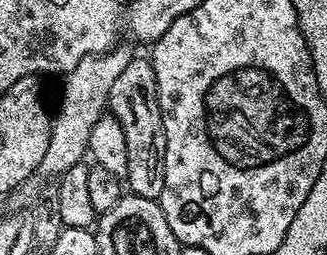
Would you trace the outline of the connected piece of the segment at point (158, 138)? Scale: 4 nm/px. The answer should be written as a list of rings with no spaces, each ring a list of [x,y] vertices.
[[[136,56],[129,63],[129,67],[121,71],[113,87],[127,87],[127,89],[121,89],[121,91],[127,91],[127,99],[123,99],[125,107],[117,109],[119,113],[115,117],[125,131],[125,143],[129,146],[129,171],[125,178],[126,184],[131,184],[130,192],[134,196],[144,197],[150,201],[156,200],[165,187],[165,127],[161,123],[161,107],[157,99],[157,79],[153,75],[150,60],[146,56]]]

